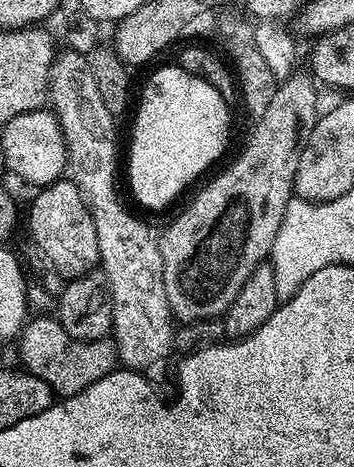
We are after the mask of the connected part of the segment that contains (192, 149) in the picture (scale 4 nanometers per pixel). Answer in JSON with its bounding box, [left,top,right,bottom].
[130,63,231,209]

